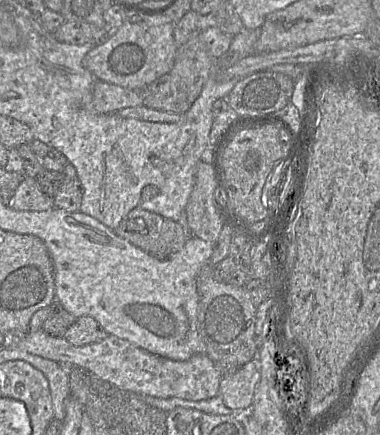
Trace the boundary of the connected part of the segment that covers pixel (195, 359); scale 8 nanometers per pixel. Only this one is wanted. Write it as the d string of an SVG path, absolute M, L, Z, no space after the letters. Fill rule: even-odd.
M39 329L27 335L7 335L6 346L16 346L20 350L56 361L61 365L76 365L120 389L140 396L205 400L219 393L222 378L222 373L206 353L198 353L187 360L176 361L154 355L114 335L108 335L99 342L74 346L64 337L54 337Z

